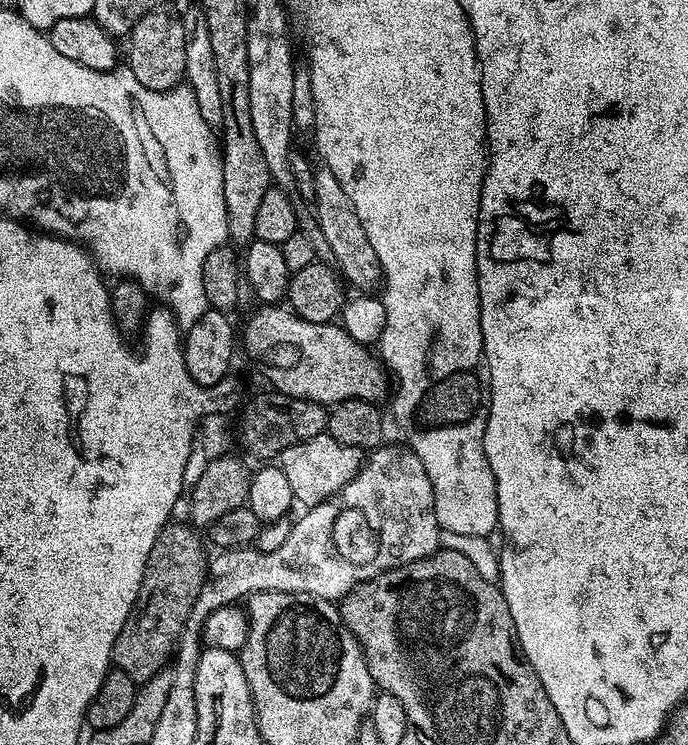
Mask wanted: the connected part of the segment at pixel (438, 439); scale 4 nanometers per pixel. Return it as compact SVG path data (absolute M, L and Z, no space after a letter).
M445 424L443 426L425 427L425 432L416 436L416 441L410 444L412 451L422 458L426 466L426 474L432 483L434 490L434 508L441 529L450 534L472 535L491 537L498 528L498 498L496 497L496 483L494 474L488 465L488 459L484 453L484 429L476 426L472 428L468 424Z

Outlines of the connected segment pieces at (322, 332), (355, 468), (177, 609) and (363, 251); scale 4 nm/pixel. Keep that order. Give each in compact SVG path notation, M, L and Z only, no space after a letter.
M265 305L258 310L247 324L245 332L242 332L242 342L243 345L245 342L249 354L264 368L265 374L270 376L269 385L275 391L325 406L352 399L380 402L387 390L389 393L390 382L381 361L373 353L371 355L365 345L356 343L341 325L334 322L306 322L279 305Z
M325 434L282 450L278 457L278 466L290 482L293 501L297 505L311 506L338 494L338 490L342 490L355 478L362 467L362 452L359 448L346 446Z
M170 522L158 534L154 550L150 550L150 558L146 562L136 605L114 642L113 665L137 685L145 684L154 678L154 674L165 671L166 665L173 659L176 644L208 574L210 556L204 553L195 534L184 522Z
M317 167L312 177L314 178L314 194L311 203L314 205L314 215L322 230L322 238L326 238L326 243L330 245L331 259L336 259L334 264L339 275L349 285L352 283L354 287L360 288L356 290L361 293L371 293L374 290L371 288L379 289L382 284L380 259L378 254L374 254L374 246L370 246L370 238L366 238L366 230L362 230L362 222L350 198L346 198L346 190L342 190L342 184L338 182L338 178L334 178L329 168Z

